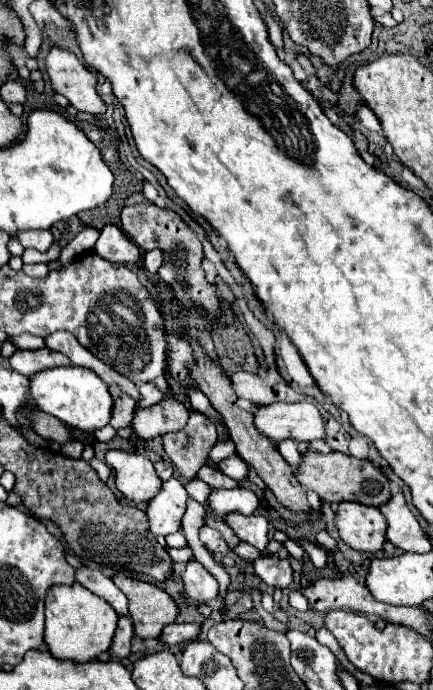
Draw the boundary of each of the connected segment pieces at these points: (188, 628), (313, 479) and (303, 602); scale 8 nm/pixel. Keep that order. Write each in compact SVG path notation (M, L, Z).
M173 622L173 624L167 624L159 636L159 640L165 644L165 646L177 646L185 640L193 640L197 638L199 634L199 626L197 624L179 624L179 622Z
M307 450L303 454L303 464L297 470L297 480L305 484L307 488L315 490L321 500L327 502L357 502L365 506L383 506L391 498L391 490L387 488L387 480L381 474L381 470L369 462L369 460L359 460L343 452L329 452L329 454L319 454Z
M299 590L292 591L289 595L290 605L298 611L307 611L309 603Z

